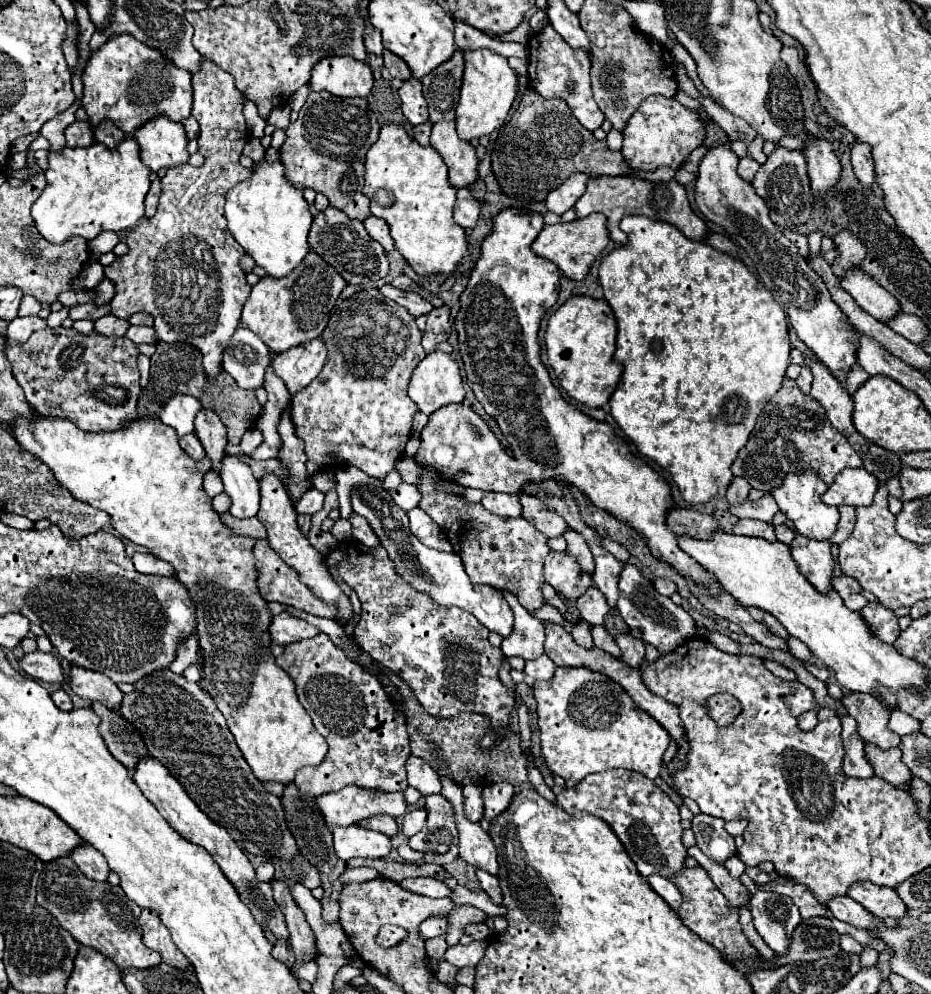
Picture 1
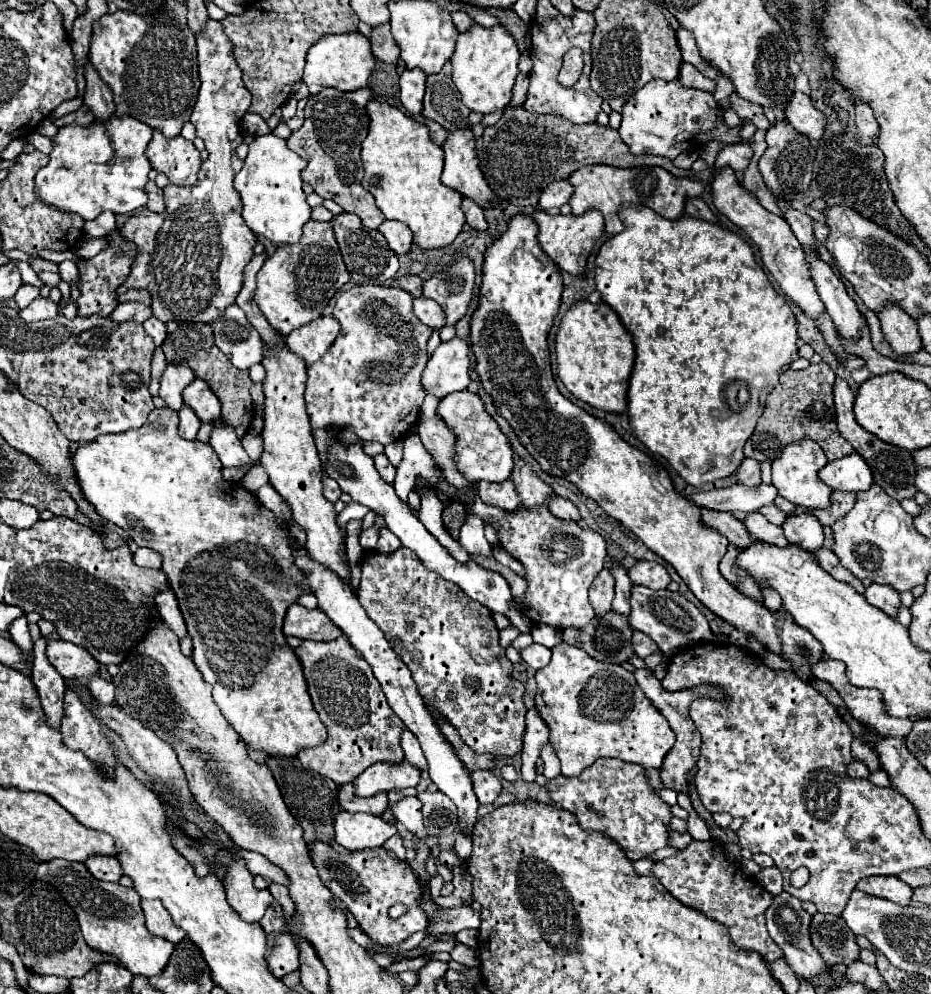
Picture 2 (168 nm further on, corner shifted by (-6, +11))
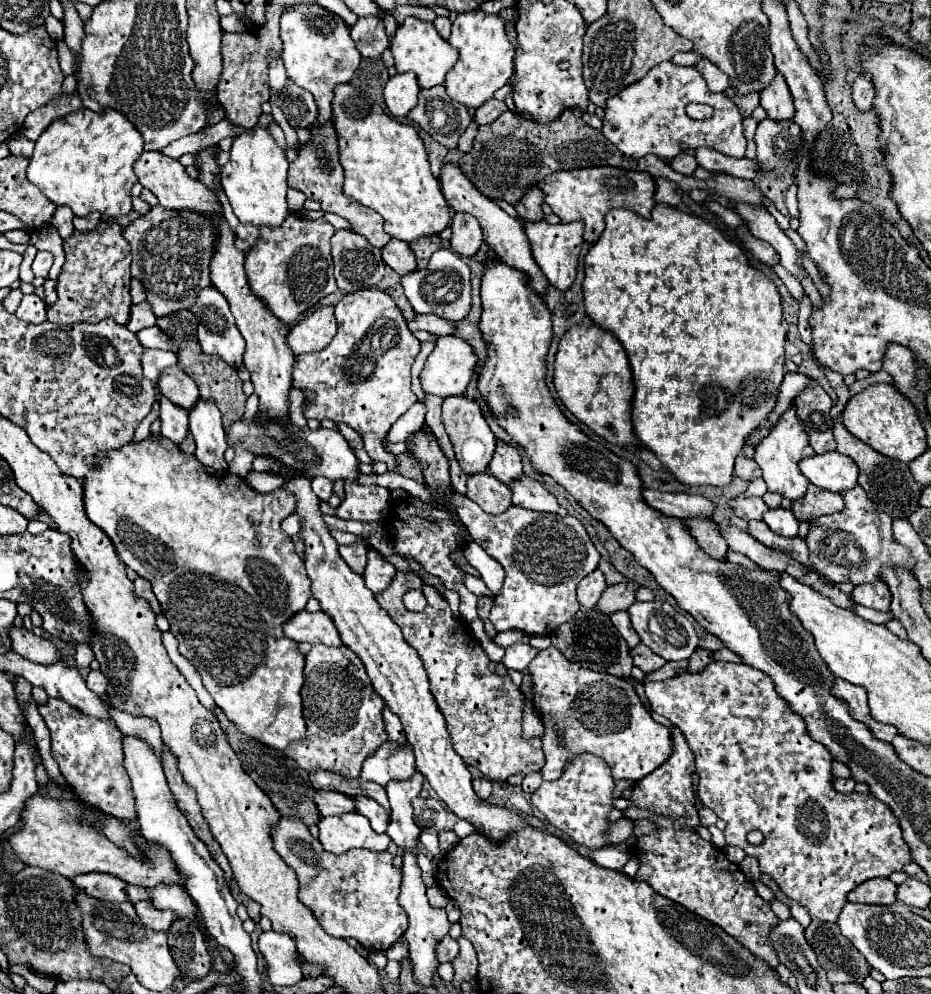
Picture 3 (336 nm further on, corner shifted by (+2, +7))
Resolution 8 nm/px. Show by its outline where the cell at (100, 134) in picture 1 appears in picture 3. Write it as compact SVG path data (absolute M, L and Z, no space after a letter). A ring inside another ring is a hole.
M75 1L73 3L63 3L65 7L65 43L69 45L69 49L79 55L79 43L83 41L83 21L77 15L75 9Z

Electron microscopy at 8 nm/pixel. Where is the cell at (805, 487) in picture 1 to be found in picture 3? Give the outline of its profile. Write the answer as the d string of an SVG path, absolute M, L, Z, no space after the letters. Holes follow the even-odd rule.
M791 405L779 419L779 423L771 429L771 433L755 447L755 463L761 467L763 471L763 479L769 487L769 491L773 493L781 493L783 497L787 499L799 499L805 491L807 491L807 485L809 481L803 477L803 473L799 471L799 461L803 457L811 457L815 455L815 451L811 449L809 445L809 439L807 439L807 433L803 431L803 423L799 421L797 413L795 413L795 407Z

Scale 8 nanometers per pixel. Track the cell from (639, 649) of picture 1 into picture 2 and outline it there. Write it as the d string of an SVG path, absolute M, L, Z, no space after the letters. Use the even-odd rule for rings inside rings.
M633 631L633 649L635 649L635 653L641 657L641 659L645 659L647 655L651 655L653 651L657 651L659 647L657 647L657 643L653 643L645 633L641 633L641 631Z

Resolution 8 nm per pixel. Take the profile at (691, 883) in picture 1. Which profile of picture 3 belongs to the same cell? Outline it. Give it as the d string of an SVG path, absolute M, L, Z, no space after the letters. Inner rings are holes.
M675 727L671 735L675 743L671 759L667 759L663 767L655 769L645 779L639 779L639 783L633 785L633 793L629 797L635 807L647 809L657 815L657 819L653 821L657 825L657 831L637 839L635 857L639 859L639 869L635 873L635 879L649 883L659 895L719 925L753 955L761 957L771 967L777 967L779 957L771 945L769 933L779 923L779 919L771 911L771 905L755 893L753 883L743 875L739 865L731 863L727 855L721 853L721 849L717 849L715 845L701 841L701 837L695 837L697 827L701 825L693 791L695 761L683 733Z

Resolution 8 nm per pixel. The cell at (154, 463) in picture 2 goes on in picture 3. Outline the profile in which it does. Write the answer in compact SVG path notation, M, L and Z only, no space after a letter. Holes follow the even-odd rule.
M163 437L159 441L145 439L141 443L127 443L119 451L113 451L111 455L101 455L99 463L101 463L101 469L91 471L91 475L87 477L87 483L83 485L87 517L99 529L103 529L105 535L113 541L119 561L125 563L129 569L133 569L139 577L143 577L151 583L153 593L163 609L163 615L169 621L169 631L179 641L179 653L185 655L197 667L197 671L203 679L203 687L211 693L213 701L225 711L227 719L231 719L245 735L251 735L253 739L257 739L259 743L263 743L267 747L285 749L291 741L303 739L305 721L303 721L303 713L301 713L303 707L301 707L299 691L303 687L305 655L299 651L297 643L293 639L285 637L285 633L283 633L283 623L289 617L293 617L295 613L303 611L309 597L311 597L311 581L305 573L305 563L295 553L295 545L293 545L291 537L281 529L281 521L295 511L295 495L291 495L289 491L283 491L283 489L277 489L271 493L257 493L255 489L251 489L251 485L245 479L241 479L229 471L219 473L215 469L203 467L193 455L181 453L175 443L171 443L169 439L163 439Z

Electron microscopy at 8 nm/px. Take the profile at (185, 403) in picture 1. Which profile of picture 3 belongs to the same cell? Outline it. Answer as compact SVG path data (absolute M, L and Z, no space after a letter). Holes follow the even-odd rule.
M143 349L141 355L141 365L143 365L143 375L157 383L159 371L163 367L173 367L177 363L177 355L173 351L161 351L161 349Z

